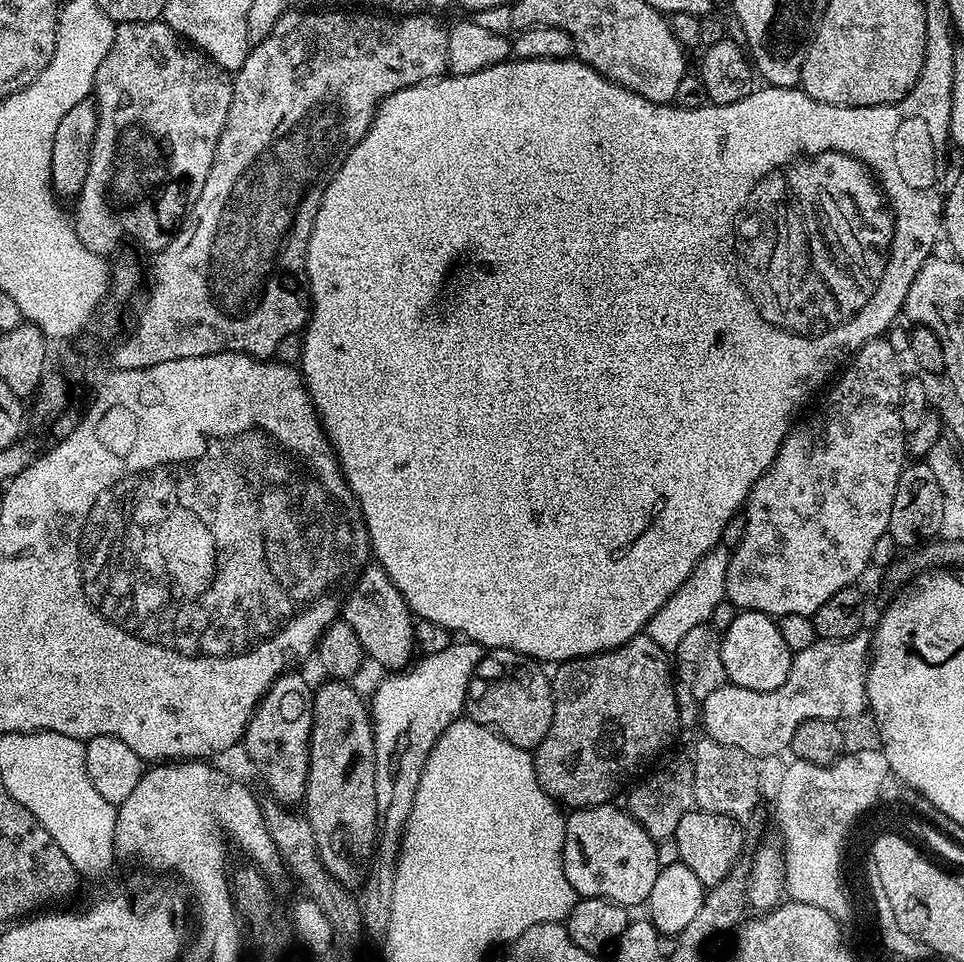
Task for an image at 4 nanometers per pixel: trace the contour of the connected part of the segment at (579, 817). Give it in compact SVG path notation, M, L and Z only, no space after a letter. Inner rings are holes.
M615 803L595 804L593 808L578 808L567 813L564 822L564 869L570 886L574 886L577 897L593 896L599 900L609 900L615 904L643 905L648 899L654 878L658 878L662 860L656 857L657 841L642 830L642 826L623 807L615 808Z

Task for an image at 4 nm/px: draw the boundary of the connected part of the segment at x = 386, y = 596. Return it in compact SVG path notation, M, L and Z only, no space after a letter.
M372 562L356 577L344 601L342 619L352 627L354 634L362 642L367 659L372 660L384 670L404 670L413 663L412 647L416 636L412 633L414 614L402 598L398 586L379 564Z

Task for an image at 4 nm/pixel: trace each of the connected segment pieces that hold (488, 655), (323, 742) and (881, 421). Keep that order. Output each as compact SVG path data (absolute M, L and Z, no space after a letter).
M505 648L485 651L466 690L467 719L486 726L514 746L535 750L546 738L554 718L552 677L540 668L537 661L521 652Z
M325 681L315 689L312 699L311 742L308 744L307 784L304 787L302 812L314 832L314 842L321 862L338 883L352 886L362 872L356 869L356 860L367 861L376 845L376 808L374 794L374 742L371 715L361 696L343 681Z
M877 338L866 342L847 361L847 364L843 369L844 377L836 385L834 385L835 383L831 385L832 393L821 402L820 409L813 416L806 417L801 424L799 421L789 431L787 438L784 439L778 450L776 460L765 470L762 478L758 478L758 482L750 490L748 502L742 509L742 515L746 518L746 534L742 534L742 542L738 542L738 546L731 549L730 566L726 570L724 595L727 603L733 604L733 609L765 612L766 615L773 618L779 618L786 614L812 617L818 610L818 606L822 606L822 602L834 598L834 594L838 594L838 590L853 587L865 575L863 572L872 564L874 542L878 542L878 538L882 538L887 533L890 522L890 506L894 502L896 483L900 473L906 467L906 433L900 417L900 395L904 389L906 376L905 373L900 373L900 360L896 357L896 348L888 341L888 338Z

